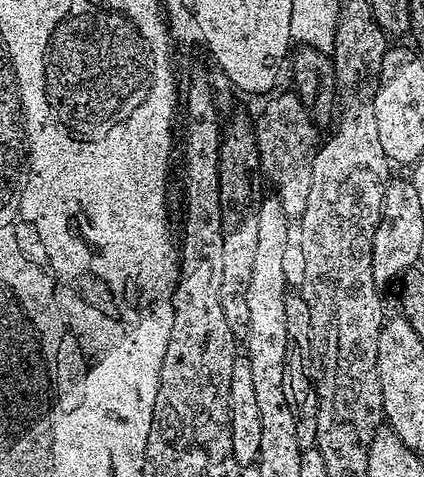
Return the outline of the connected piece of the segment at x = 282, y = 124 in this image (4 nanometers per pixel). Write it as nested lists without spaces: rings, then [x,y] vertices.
[[[294,90],[277,91],[265,102],[267,103],[258,118],[255,117],[253,125],[260,172],[265,181],[274,186],[273,191],[286,215],[296,220],[302,212],[306,212],[306,200],[310,196],[310,183],[314,173],[314,156],[322,138],[321,135],[316,135],[318,127]]]

